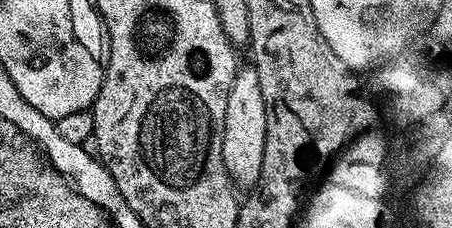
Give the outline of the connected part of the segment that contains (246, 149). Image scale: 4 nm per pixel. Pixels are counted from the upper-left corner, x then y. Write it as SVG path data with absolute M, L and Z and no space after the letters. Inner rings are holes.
M251 65L241 66L230 85L230 93L226 97L226 117L222 129L222 161L233 184L240 189L251 189L258 181L258 173L262 169L262 153L266 149L266 105L262 101L262 85L258 85L258 73Z

